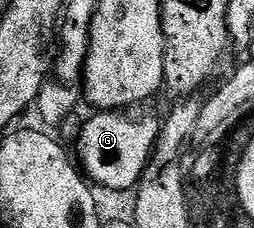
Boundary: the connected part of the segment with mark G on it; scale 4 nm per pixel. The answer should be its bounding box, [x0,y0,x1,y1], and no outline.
[78,112,160,190]

